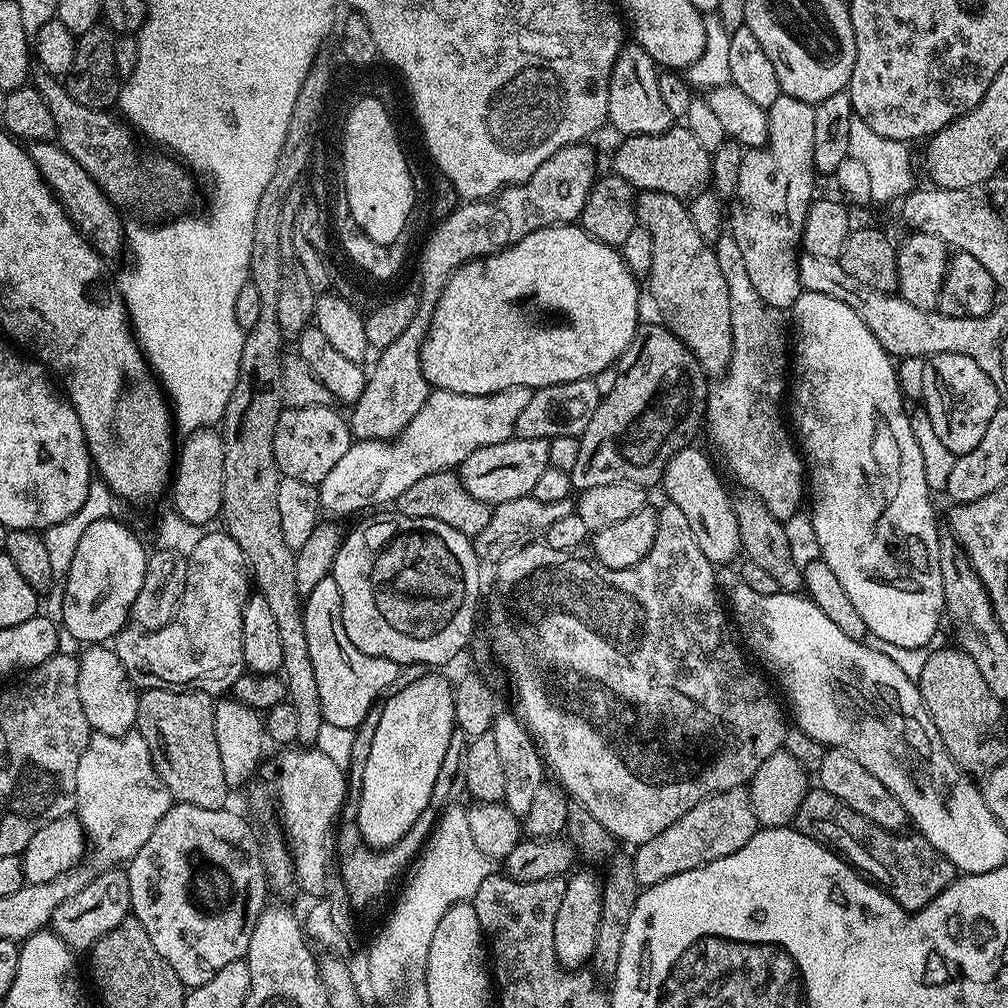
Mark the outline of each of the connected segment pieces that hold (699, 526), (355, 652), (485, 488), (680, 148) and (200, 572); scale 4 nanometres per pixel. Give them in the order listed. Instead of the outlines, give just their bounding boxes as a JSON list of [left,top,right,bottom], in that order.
[[662,446,741,566],[302,574,402,730],[458,438,549,505],[611,126,712,198],[114,531,250,698]]

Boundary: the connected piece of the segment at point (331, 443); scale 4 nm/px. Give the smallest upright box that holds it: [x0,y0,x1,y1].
[274,406,354,485]

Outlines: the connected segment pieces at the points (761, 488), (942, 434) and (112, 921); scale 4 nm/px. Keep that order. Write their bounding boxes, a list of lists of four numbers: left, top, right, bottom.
[[706,235,806,522],[922,354,1002,456],[50,866,131,954]]

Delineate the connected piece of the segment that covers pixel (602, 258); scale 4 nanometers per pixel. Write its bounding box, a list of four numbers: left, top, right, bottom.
[420,223,642,396]

